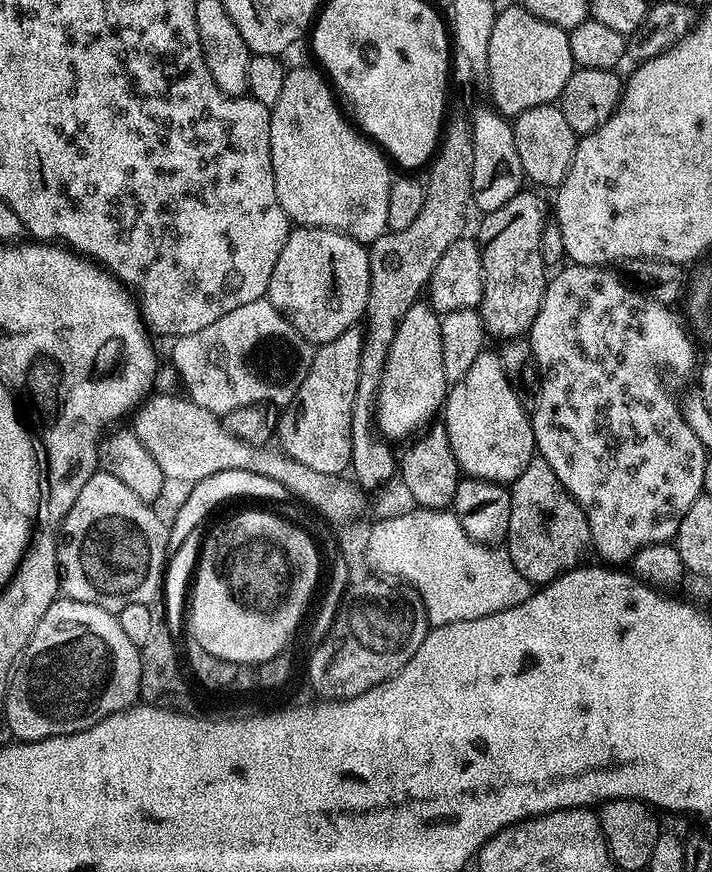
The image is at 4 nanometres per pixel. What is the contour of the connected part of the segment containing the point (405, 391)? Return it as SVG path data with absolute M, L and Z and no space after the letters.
M418 302L406 310L406 318L402 318L398 334L394 334L394 346L390 346L380 387L379 423L385 429L421 429L428 422L426 420L441 409L449 387L450 382L442 370L440 316L431 303Z

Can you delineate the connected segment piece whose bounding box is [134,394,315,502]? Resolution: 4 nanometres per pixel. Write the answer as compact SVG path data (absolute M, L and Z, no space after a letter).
M149 395L135 409L134 431L169 481L185 480L186 485L192 486L212 474L218 474L219 471L246 470L282 482L297 501L303 502L314 493L315 479L310 466L294 462L294 458L284 455L283 451L275 447L272 449L272 446L246 444L234 438L234 434L225 431L223 423L215 414L183 395L156 395Z

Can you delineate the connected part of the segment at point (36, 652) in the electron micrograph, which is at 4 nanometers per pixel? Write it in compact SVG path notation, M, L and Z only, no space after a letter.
M58 598L42 614L30 642L8 686L8 697L2 701L4 720L17 741L45 740L86 730L102 718L130 708L141 699L139 688L140 649L126 638L119 619L107 608L86 602Z

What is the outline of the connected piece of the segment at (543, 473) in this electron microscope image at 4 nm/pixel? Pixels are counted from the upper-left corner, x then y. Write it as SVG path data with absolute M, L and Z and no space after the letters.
M537 454L532 457L526 470L522 470L522 474L518 474L518 478L512 481L510 491L512 501L506 550L518 574L522 574L522 578L526 578L533 586L543 586L577 567L581 563L580 555L586 550L589 551L592 535L586 514L580 509L580 503L564 489L558 474L554 474L554 470L550 470L550 466Z

